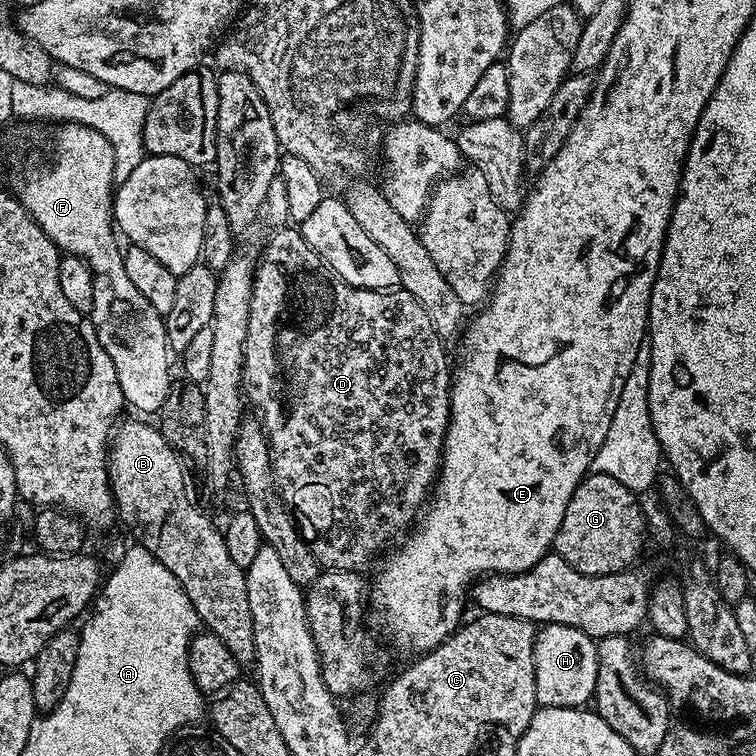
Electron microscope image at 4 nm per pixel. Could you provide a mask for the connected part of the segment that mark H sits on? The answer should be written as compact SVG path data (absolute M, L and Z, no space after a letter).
M546 624L534 636L532 670L536 678L536 704L545 708L578 708L595 697L599 674L597 641L582 629Z

